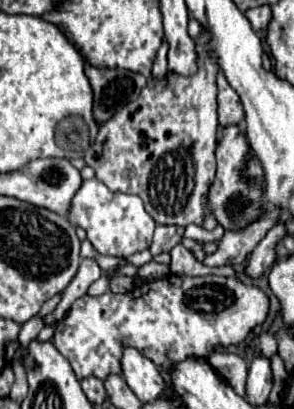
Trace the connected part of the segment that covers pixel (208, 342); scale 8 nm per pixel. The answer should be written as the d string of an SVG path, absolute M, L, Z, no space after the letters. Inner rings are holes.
M167 275L161 279L139 283L133 291L117 295L107 291L101 297L81 297L73 303L69 315L57 323L57 351L69 359L77 379L95 375L99 379L107 377L111 369L121 373L119 357L121 357L121 341L139 349L145 357L149 357L155 365L165 369L171 367L171 361L181 361L187 357L203 359L215 347L227 347L241 343L257 325L269 315L269 297L255 285L247 285L235 277L221 277L221 275L205 275L205 277L179 277Z

